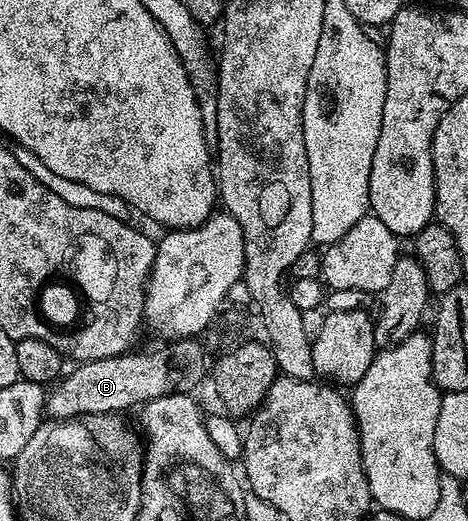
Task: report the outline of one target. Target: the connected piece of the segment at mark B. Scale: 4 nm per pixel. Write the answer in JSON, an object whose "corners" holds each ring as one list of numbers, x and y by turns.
{"corners":[[181,342,177,352,165,348,162,352,130,350,122,356,102,360,87,360,76,365,74,372,66,371,48,389,45,397,45,416,50,421,100,417,102,414,121,414,124,408,140,406,172,392,188,393,192,384,206,379,205,360,193,353,192,343]]}

